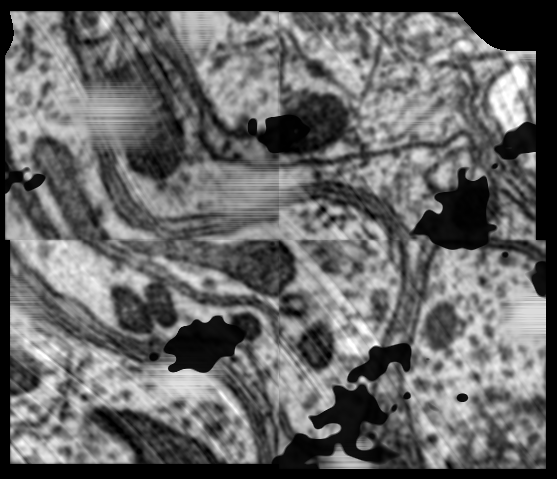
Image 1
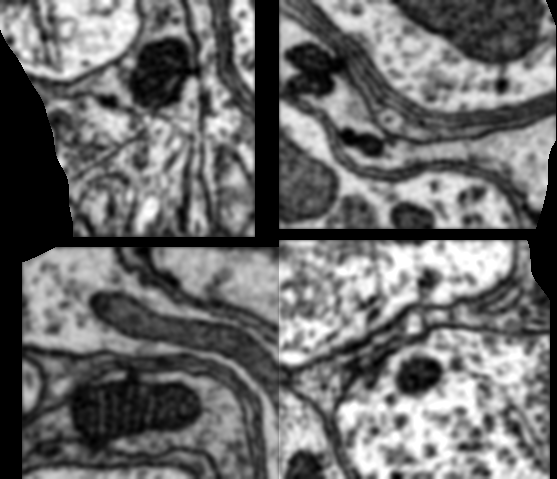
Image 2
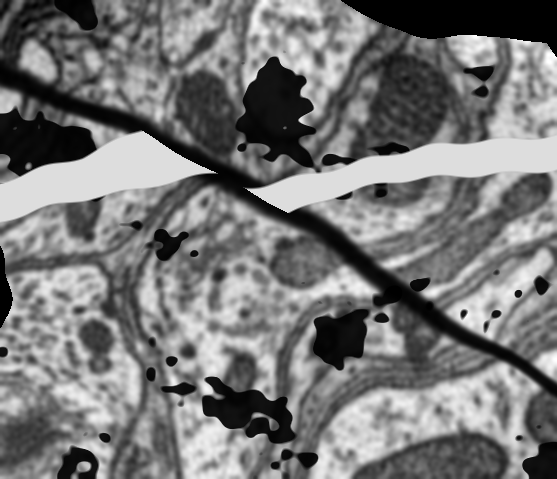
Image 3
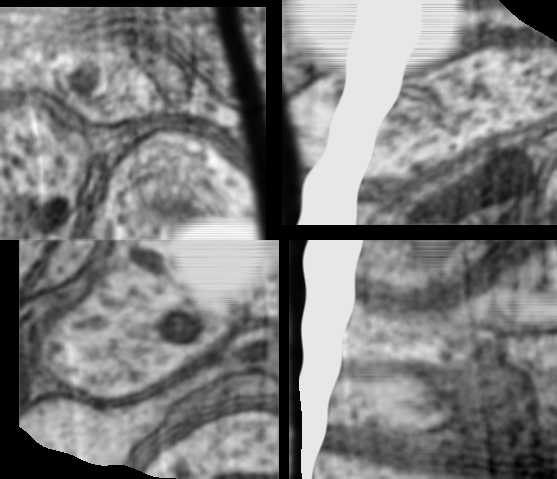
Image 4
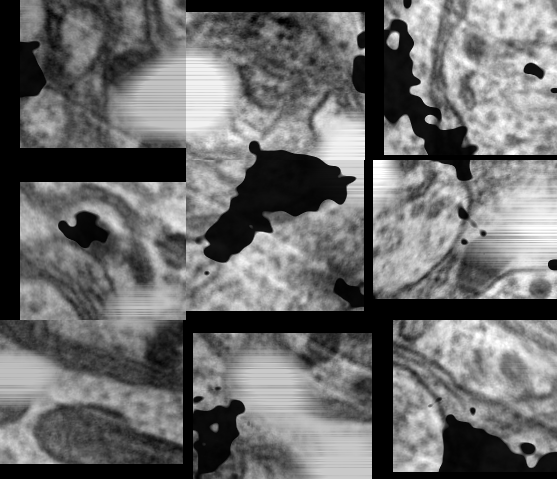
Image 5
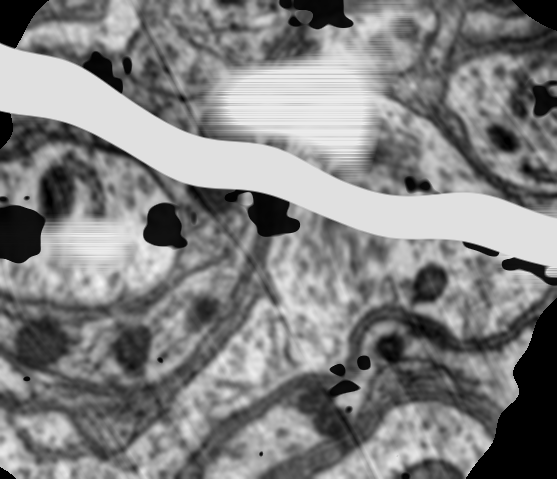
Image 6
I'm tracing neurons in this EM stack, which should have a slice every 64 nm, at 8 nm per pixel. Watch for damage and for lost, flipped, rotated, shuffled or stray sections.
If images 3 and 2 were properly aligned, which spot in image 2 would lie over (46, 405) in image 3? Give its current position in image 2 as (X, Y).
(537, 398)

